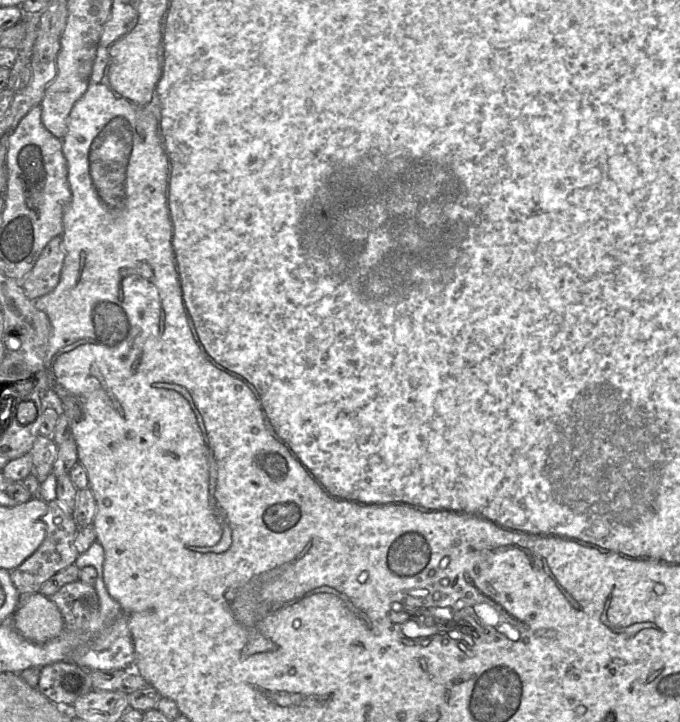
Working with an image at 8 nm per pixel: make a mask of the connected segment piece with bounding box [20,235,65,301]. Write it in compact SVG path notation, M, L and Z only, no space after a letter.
M57 235L46 244L33 268L20 281L30 299L35 301L56 287L64 260L62 237Z

